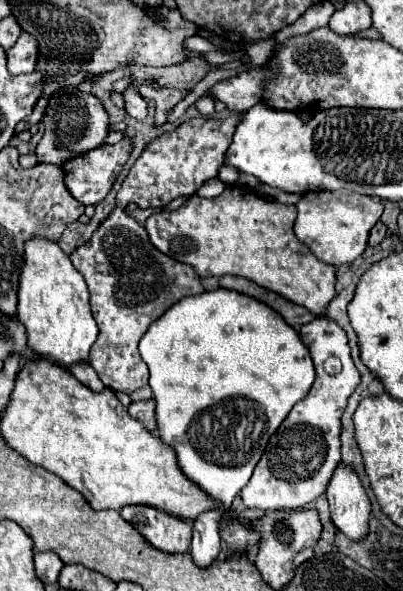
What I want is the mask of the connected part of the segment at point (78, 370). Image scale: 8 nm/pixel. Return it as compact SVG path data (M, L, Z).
M77 363L77 365L71 365L69 367L69 371L71 371L71 375L75 375L75 379L79 379L85 387L89 387L91 391L103 391L105 389L105 385L101 383L101 379L99 379L99 375L95 373L95 369L89 365L83 365L83 363Z

